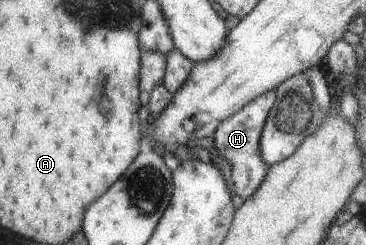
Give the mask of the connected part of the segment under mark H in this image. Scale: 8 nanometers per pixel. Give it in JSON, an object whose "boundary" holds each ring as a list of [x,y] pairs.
{"boundary":[[[274,90],[255,96],[255,99],[240,107],[234,114],[228,115],[222,123],[219,122],[211,135],[216,151],[229,164],[234,195],[238,195],[242,200],[249,198],[259,187],[269,167],[261,159],[258,143],[263,124],[275,98]]]}

